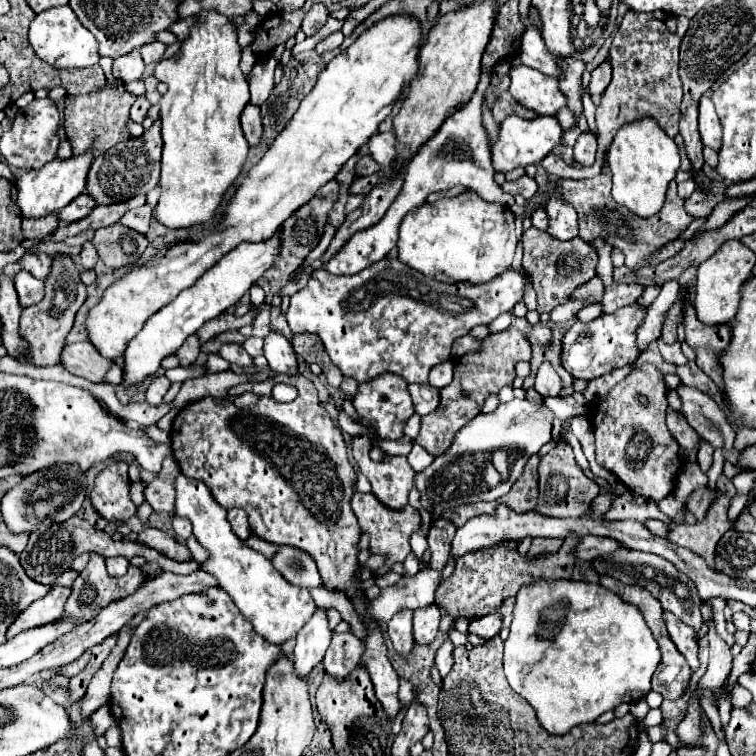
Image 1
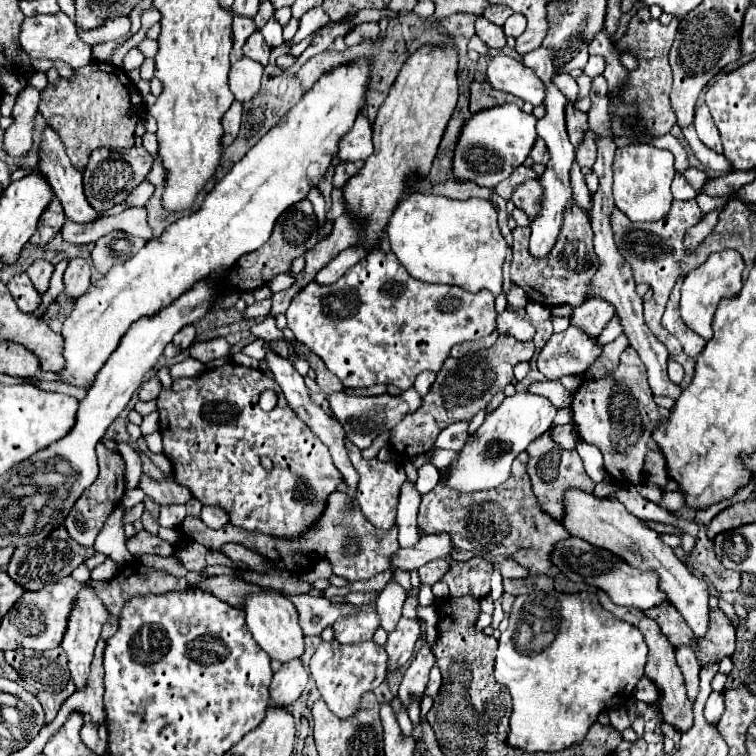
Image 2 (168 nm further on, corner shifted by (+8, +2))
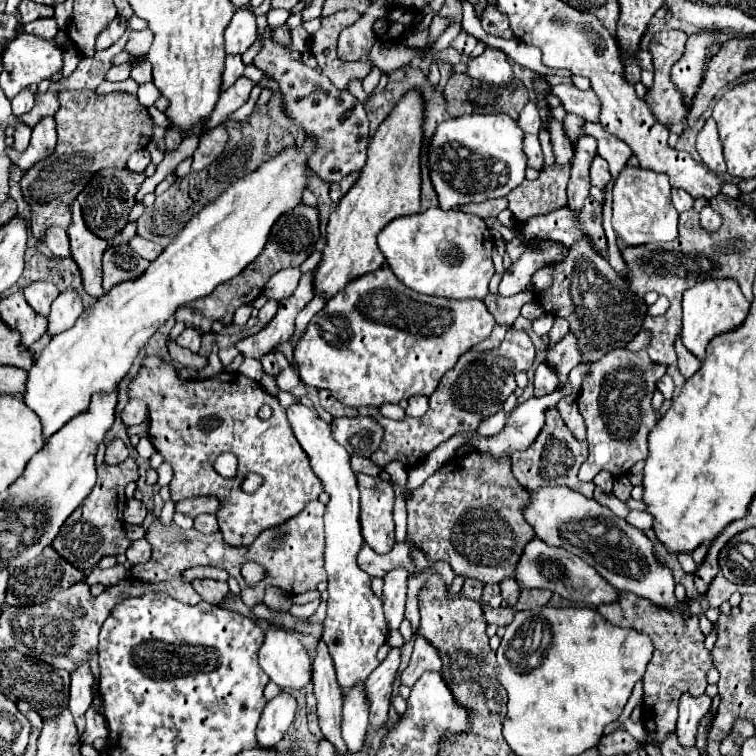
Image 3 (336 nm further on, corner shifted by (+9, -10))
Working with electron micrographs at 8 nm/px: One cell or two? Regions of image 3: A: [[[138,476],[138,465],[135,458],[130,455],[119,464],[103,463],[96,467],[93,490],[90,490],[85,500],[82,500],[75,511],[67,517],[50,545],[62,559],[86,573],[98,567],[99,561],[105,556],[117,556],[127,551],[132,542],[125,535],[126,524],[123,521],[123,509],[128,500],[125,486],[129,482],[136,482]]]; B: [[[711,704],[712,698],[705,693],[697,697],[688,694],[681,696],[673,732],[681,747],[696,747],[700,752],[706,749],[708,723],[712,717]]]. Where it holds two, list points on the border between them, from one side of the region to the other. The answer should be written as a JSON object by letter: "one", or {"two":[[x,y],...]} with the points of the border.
{"A":"one","B":{"two":[[710,712],[699,723],[695,737],[696,746]]}}

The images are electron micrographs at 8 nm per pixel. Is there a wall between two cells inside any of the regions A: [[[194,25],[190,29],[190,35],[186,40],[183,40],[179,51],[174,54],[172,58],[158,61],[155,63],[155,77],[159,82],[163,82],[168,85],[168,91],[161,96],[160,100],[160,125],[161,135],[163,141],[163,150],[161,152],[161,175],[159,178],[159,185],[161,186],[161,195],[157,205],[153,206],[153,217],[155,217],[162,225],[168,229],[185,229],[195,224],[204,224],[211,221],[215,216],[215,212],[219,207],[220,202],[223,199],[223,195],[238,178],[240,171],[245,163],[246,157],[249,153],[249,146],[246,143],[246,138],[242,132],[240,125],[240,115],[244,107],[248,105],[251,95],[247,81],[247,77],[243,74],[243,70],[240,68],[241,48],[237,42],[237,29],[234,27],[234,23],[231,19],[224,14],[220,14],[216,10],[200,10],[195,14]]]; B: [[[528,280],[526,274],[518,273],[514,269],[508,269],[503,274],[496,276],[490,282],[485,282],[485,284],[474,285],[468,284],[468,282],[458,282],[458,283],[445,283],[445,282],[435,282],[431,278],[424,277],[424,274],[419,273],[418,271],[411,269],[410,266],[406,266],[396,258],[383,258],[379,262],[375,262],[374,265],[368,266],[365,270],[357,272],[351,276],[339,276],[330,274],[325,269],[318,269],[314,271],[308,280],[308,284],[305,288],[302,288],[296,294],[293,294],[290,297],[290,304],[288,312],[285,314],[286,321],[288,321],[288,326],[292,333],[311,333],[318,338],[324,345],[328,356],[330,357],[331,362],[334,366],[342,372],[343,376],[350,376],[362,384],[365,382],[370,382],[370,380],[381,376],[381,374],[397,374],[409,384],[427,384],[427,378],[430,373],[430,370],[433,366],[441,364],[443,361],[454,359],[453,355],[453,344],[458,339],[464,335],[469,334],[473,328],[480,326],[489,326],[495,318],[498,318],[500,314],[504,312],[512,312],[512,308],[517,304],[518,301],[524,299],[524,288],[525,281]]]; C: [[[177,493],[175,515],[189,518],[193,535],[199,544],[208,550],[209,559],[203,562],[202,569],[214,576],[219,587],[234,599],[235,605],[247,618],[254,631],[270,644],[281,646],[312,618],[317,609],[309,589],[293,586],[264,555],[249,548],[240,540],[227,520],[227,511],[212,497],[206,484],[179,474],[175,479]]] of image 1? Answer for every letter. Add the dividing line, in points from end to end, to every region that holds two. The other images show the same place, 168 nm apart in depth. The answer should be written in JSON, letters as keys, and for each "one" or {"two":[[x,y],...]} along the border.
{"A":"one","B":"one","C":"one"}

